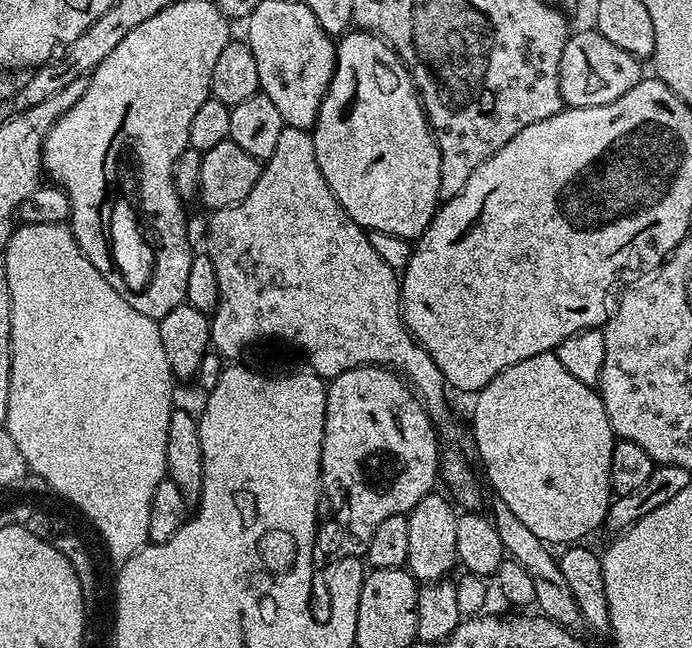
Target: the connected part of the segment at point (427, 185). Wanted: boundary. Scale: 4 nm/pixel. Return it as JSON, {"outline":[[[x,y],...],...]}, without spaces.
{"outline":[[[352,30],[339,37],[335,74],[324,96],[320,118],[310,135],[322,178],[326,178],[334,198],[338,198],[346,214],[350,214],[360,228],[394,234],[412,242],[427,230],[428,223],[436,215],[440,200],[440,151],[428,119],[424,117],[424,108],[415,94],[411,77],[403,67],[387,64],[380,57],[389,55],[389,52],[383,40],[366,31]]]}

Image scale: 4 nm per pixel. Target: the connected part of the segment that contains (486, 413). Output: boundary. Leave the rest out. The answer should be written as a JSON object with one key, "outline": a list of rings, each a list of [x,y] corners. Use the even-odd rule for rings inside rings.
{"outline":[[[550,351],[502,370],[502,374],[475,393],[474,400],[472,436],[476,439],[476,452],[493,490],[500,495],[499,503],[508,506],[522,526],[549,546],[572,546],[604,524],[614,496],[610,486],[614,433],[610,418],[606,418],[606,406],[593,385],[578,382],[558,362],[555,351]]]}

